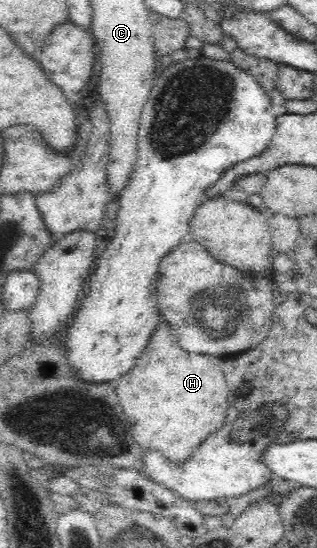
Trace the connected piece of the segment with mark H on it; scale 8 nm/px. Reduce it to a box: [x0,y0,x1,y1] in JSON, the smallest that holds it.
[115,322,229,464]

